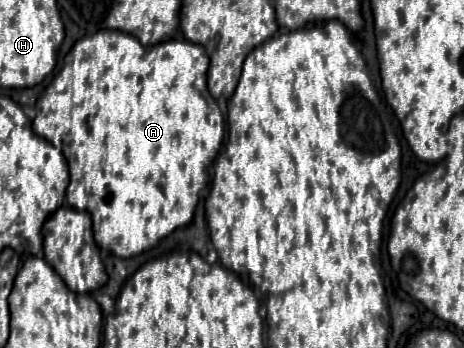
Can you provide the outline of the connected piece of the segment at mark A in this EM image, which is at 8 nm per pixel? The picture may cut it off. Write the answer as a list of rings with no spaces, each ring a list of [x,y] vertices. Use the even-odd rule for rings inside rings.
[[[98,31],[92,37],[80,39],[68,57],[64,59],[64,67],[54,77],[54,81],[46,87],[44,95],[38,99],[38,115],[34,119],[34,131],[44,137],[46,141],[58,141],[60,151],[64,153],[68,167],[70,167],[70,187],[66,190],[66,203],[70,207],[83,205],[86,211],[90,211],[92,223],[94,223],[94,239],[98,247],[118,255],[118,257],[132,257],[140,255],[152,247],[156,247],[164,237],[168,237],[174,229],[184,227],[192,221],[200,193],[210,183],[212,163],[216,161],[216,155],[220,153],[222,141],[224,141],[224,117],[216,101],[208,95],[206,89],[206,73],[208,73],[208,55],[202,45],[194,45],[184,39],[170,39],[166,43],[144,47],[136,37],[130,37],[122,31]]]

